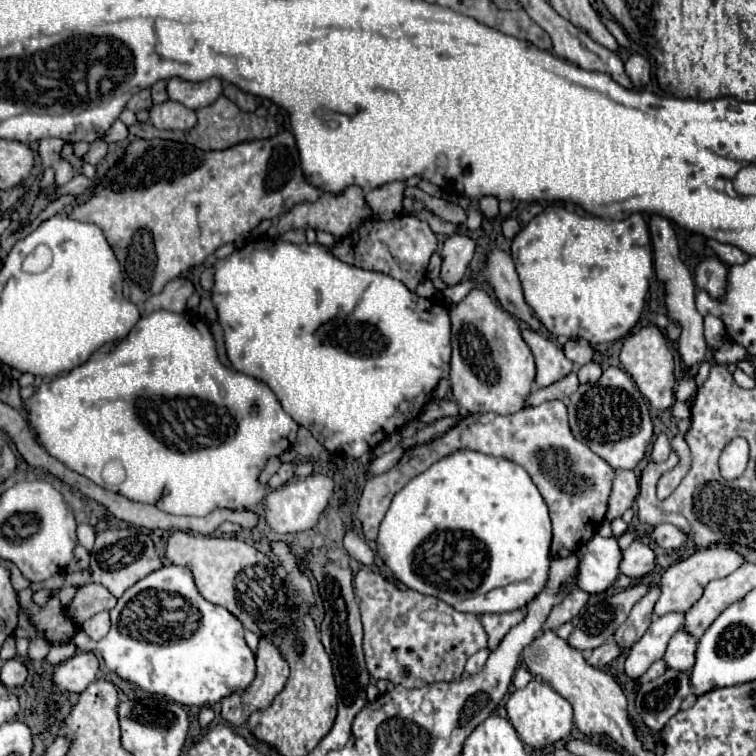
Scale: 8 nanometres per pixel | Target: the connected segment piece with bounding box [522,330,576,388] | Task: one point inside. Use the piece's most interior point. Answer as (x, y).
(551, 364)

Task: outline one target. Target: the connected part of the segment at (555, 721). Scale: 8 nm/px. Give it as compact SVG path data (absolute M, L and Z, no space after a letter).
M532 678L526 688L514 690L506 704L508 718L516 728L518 736L532 748L544 748L546 744L554 744L562 738L570 736L572 730L572 706L566 698L562 698L556 690L552 690L546 682L538 682Z

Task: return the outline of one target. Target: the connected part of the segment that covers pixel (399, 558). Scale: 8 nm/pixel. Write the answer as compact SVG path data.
M458 450L394 494L380 524L376 550L408 588L482 616L524 608L544 588L552 562L550 542L546 502L522 466Z

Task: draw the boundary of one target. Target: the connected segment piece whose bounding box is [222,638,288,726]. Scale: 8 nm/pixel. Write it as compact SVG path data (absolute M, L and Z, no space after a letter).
M262 638L256 656L256 678L244 692L222 698L222 720L234 726L244 724L252 710L260 710L272 702L286 680L288 664L284 662L284 656L268 642L268 638Z

